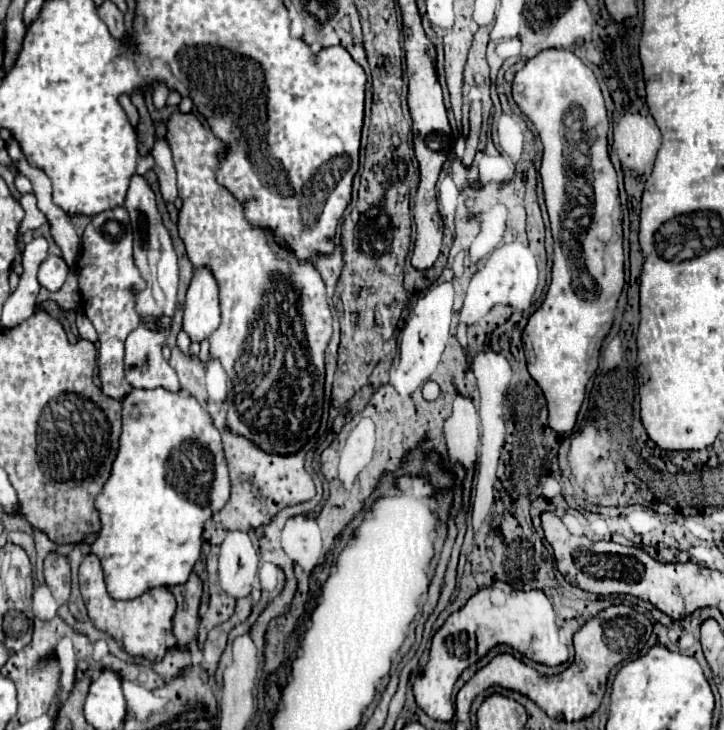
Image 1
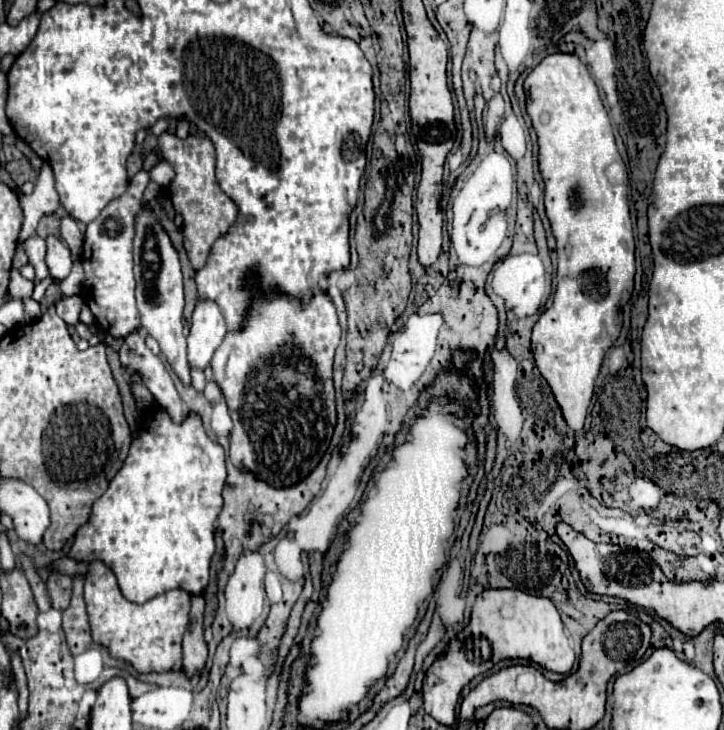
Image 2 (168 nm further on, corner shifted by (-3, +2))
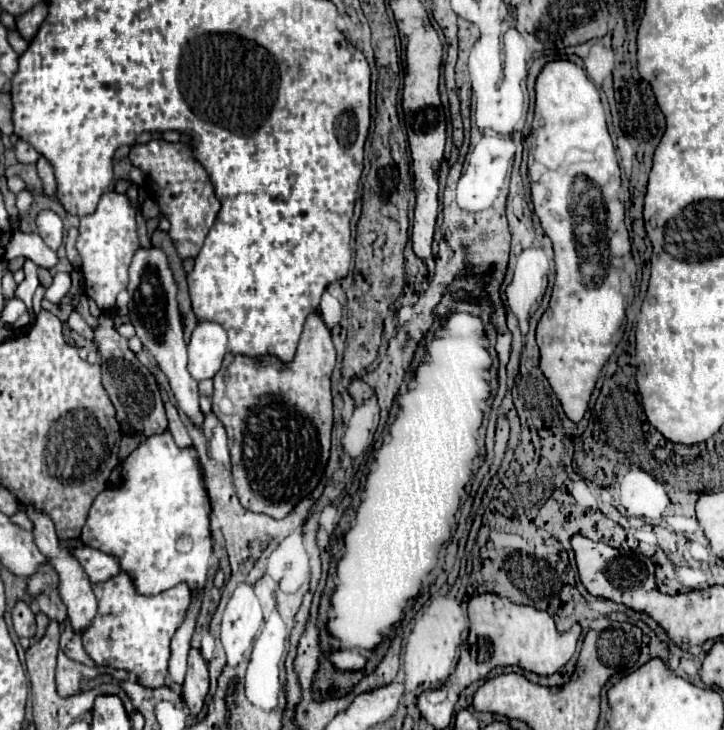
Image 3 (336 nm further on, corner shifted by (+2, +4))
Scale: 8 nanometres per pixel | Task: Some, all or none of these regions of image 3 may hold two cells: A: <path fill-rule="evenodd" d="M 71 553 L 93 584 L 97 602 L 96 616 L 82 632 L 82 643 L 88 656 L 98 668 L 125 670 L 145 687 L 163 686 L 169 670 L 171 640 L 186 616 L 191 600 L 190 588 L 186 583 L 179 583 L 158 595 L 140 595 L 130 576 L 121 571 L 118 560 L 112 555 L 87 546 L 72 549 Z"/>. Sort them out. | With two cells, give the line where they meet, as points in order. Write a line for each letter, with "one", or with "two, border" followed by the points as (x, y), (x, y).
A: two, border (121, 571), (113, 577), (93, 584)

